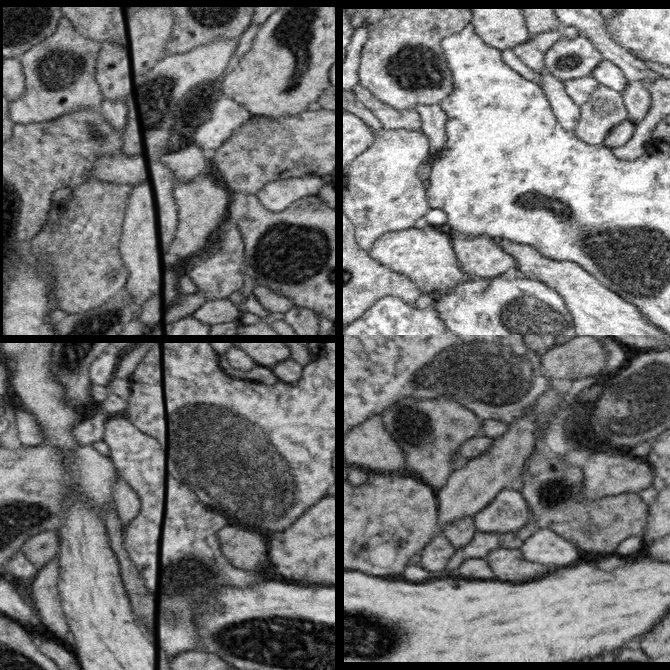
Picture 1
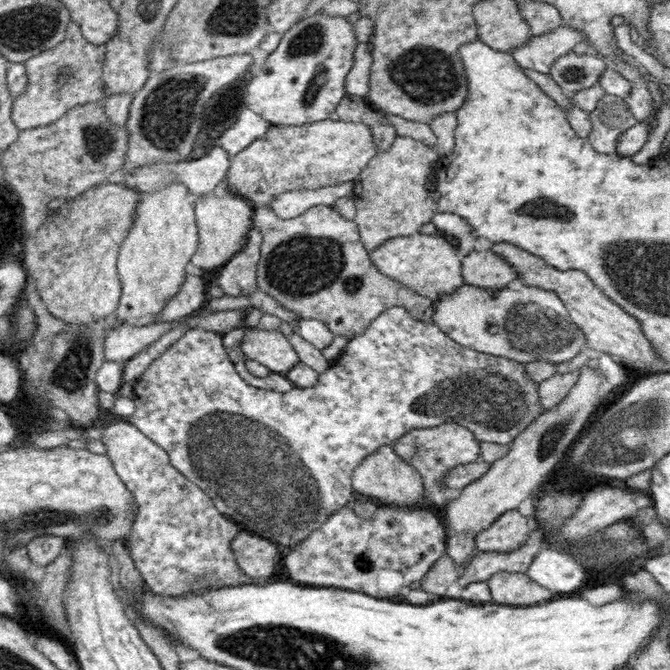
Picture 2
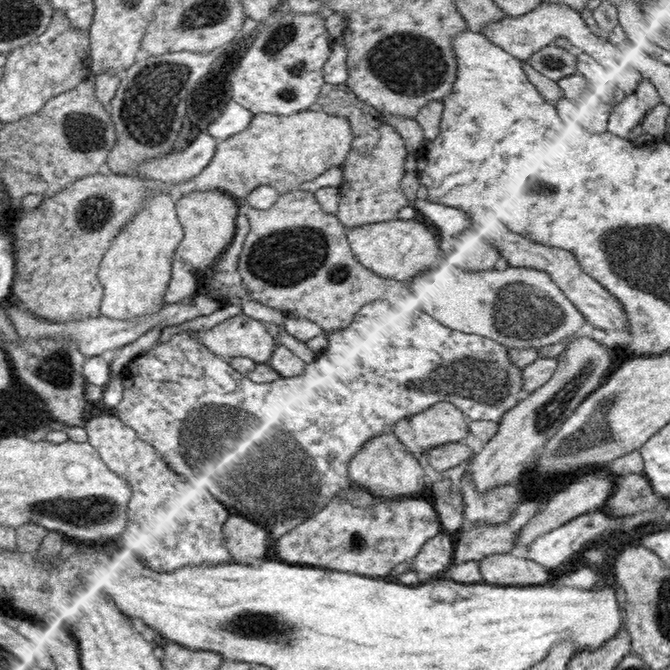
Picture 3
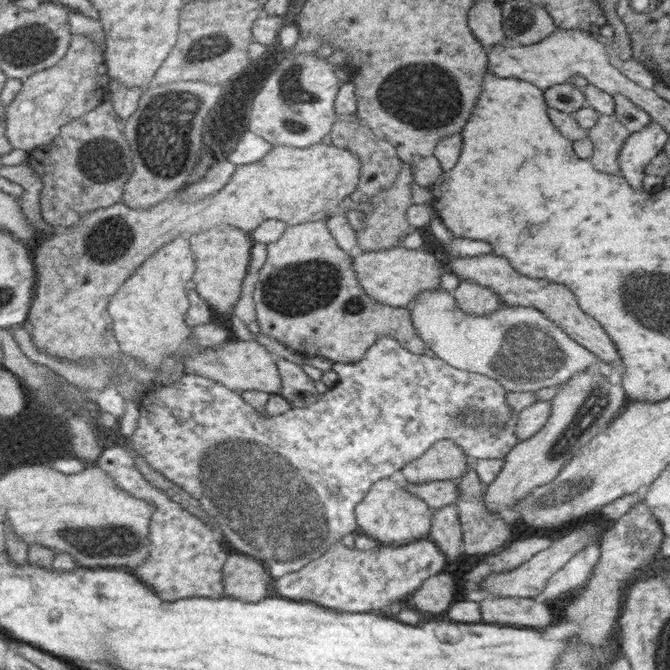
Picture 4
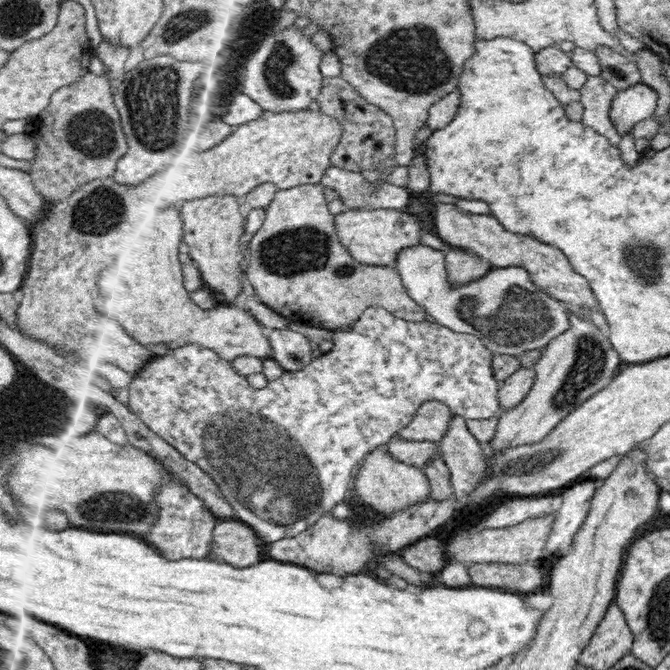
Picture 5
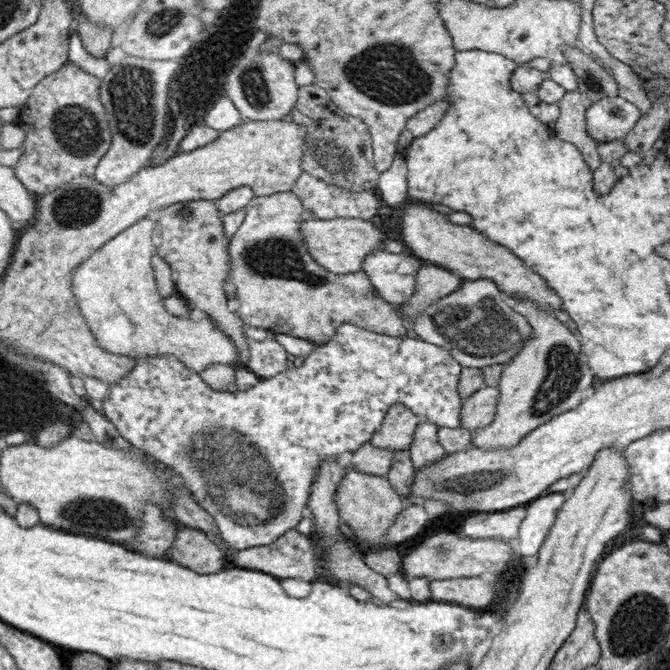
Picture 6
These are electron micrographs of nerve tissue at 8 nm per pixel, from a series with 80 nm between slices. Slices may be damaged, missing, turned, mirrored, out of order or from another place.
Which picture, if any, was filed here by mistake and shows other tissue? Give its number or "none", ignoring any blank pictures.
none

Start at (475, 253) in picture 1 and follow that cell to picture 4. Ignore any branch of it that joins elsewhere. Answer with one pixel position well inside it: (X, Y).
(473, 299)

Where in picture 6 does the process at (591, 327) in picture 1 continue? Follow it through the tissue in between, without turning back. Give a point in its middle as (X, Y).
(427, 234)

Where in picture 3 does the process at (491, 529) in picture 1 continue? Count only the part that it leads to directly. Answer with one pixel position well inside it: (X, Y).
(493, 508)

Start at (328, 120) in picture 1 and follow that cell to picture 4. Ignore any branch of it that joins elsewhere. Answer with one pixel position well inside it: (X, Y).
(77, 270)

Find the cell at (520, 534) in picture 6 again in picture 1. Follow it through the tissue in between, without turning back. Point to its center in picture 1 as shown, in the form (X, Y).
(544, 547)

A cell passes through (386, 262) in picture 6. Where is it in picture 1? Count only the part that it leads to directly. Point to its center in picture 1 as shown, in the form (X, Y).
(520, 315)

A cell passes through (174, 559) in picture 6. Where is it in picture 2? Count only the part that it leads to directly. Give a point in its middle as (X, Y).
(257, 558)

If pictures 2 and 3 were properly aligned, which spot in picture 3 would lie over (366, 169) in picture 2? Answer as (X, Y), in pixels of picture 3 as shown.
(350, 158)

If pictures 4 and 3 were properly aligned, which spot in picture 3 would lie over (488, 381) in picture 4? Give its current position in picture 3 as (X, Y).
(482, 342)

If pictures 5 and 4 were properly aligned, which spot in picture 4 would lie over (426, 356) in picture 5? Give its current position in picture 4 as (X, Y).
(434, 395)

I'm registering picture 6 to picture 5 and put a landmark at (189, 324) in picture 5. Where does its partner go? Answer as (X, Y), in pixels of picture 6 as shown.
(162, 329)

